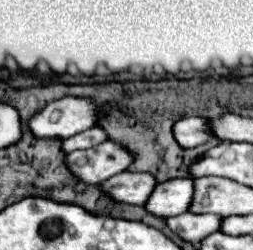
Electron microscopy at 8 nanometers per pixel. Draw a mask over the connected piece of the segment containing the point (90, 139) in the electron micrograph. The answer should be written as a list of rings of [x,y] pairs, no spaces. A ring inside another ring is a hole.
[[[92,127],[88,131],[84,131],[84,133],[78,133],[78,135],[72,135],[70,139],[66,139],[62,143],[62,147],[64,147],[66,153],[72,153],[74,149],[96,147],[98,143],[102,143],[106,139],[108,139],[108,135],[106,135],[106,131],[102,131],[102,127]]]

